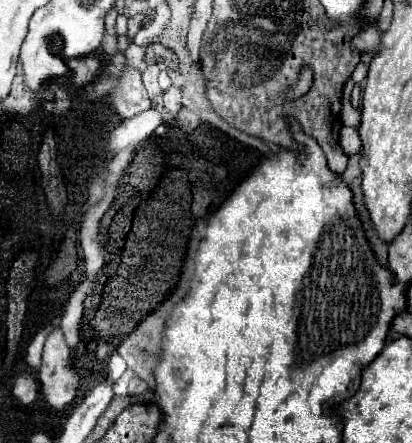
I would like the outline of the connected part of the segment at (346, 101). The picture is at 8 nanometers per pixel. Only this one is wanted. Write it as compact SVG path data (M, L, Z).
M350 78L343 89L342 94L342 110L340 112L340 120L343 125L349 127L357 127L361 121L361 113L350 104L350 94L355 82Z

